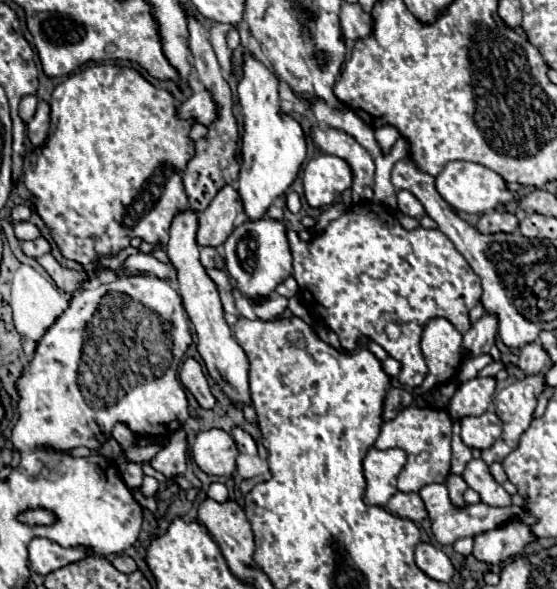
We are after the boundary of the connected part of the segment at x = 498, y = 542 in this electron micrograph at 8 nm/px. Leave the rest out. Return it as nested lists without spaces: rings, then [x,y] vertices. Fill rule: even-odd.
[[[510,519],[496,529],[476,535],[472,555],[490,567],[496,567],[502,561],[520,555],[534,541],[538,541],[538,537],[526,523]]]

